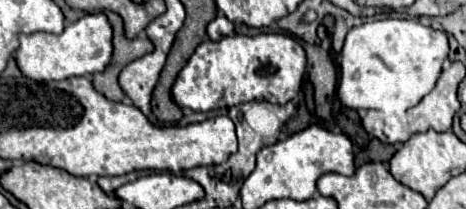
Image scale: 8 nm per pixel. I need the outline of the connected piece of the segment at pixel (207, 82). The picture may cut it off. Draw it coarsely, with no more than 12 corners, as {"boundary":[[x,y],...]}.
{"boundary":[[289,35],[203,41],[181,69],[179,107],[289,103],[305,51]]}

